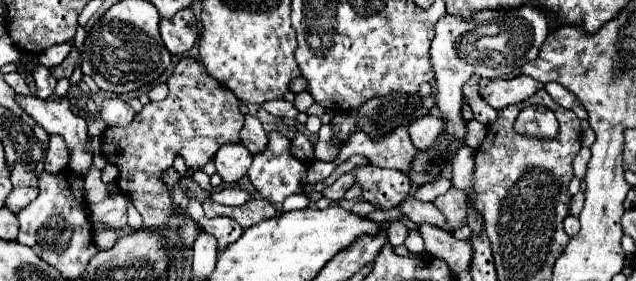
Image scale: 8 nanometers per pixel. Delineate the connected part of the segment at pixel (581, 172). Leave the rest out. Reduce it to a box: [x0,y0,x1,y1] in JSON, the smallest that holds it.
[574,147,590,179]

